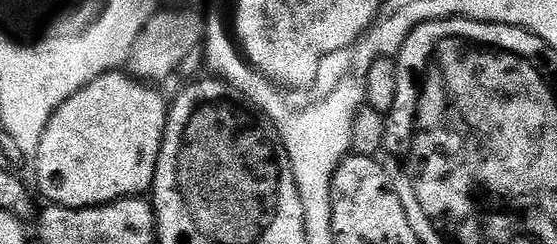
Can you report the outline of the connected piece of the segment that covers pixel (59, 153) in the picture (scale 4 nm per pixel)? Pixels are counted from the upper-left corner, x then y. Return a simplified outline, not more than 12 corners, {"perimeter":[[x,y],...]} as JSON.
{"perimeter":[[102,74],[34,154],[53,205],[151,194],[159,88]]}

